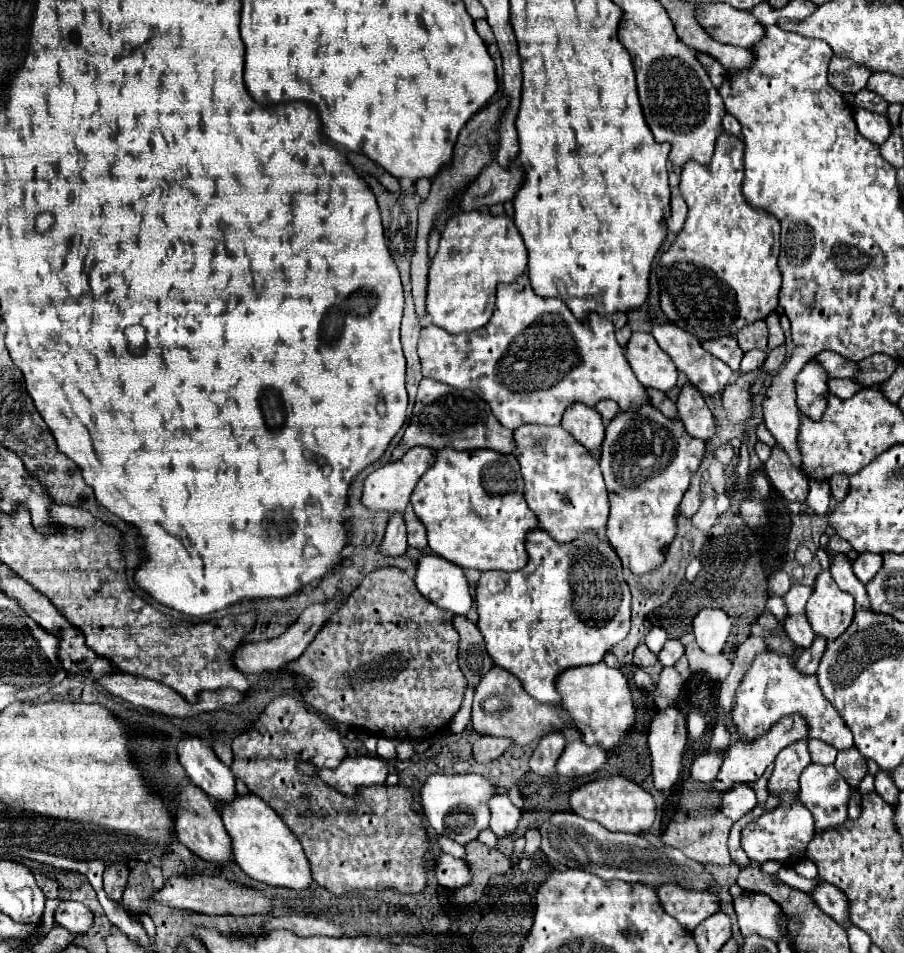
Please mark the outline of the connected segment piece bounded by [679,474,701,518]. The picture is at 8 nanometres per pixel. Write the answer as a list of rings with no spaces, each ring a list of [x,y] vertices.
[[[697,474],[697,476],[693,478],[689,490],[685,492],[685,496],[683,496],[683,500],[681,500],[679,514],[683,514],[685,518],[691,518],[691,516],[699,510],[699,506],[701,506],[701,502],[699,502],[699,492],[701,492],[701,488],[699,488],[699,476],[701,476],[701,474]]]

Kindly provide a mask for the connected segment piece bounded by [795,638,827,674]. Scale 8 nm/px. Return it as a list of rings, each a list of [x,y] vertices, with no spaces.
[[[817,638],[811,648],[803,650],[801,656],[795,660],[795,668],[801,672],[801,674],[817,674],[817,666],[819,666],[819,660],[825,652],[825,646],[827,642],[823,638]]]

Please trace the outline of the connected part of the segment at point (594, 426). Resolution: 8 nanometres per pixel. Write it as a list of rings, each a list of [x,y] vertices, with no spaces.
[[[571,404],[565,414],[563,414],[563,422],[561,426],[585,448],[595,450],[601,446],[603,442],[603,432],[605,432],[605,424],[599,416],[599,412],[591,406],[585,404]]]

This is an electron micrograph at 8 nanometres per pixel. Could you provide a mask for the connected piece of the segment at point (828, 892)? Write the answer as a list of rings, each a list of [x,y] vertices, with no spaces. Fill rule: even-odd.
[[[823,882],[821,886],[817,886],[811,892],[813,900],[817,902],[817,906],[831,916],[837,924],[847,924],[849,922],[849,900],[847,894],[827,882]]]

